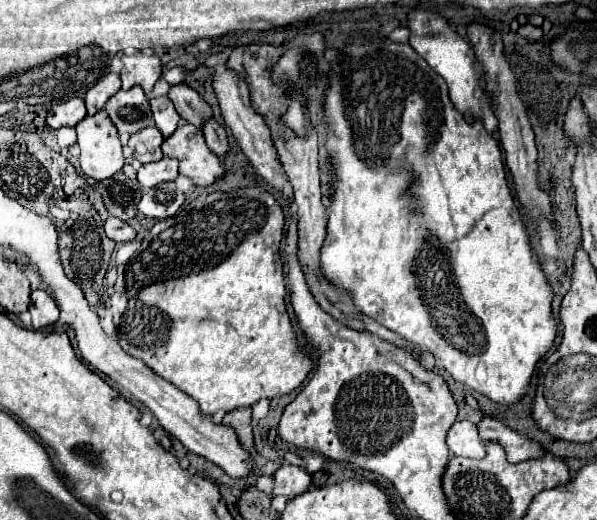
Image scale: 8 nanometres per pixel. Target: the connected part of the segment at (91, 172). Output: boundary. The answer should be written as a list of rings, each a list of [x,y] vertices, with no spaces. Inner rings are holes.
[[[100,109],[92,117],[84,117],[76,125],[78,145],[80,145],[80,167],[86,177],[96,181],[110,179],[124,165],[122,145],[112,125],[112,119],[104,109]]]

